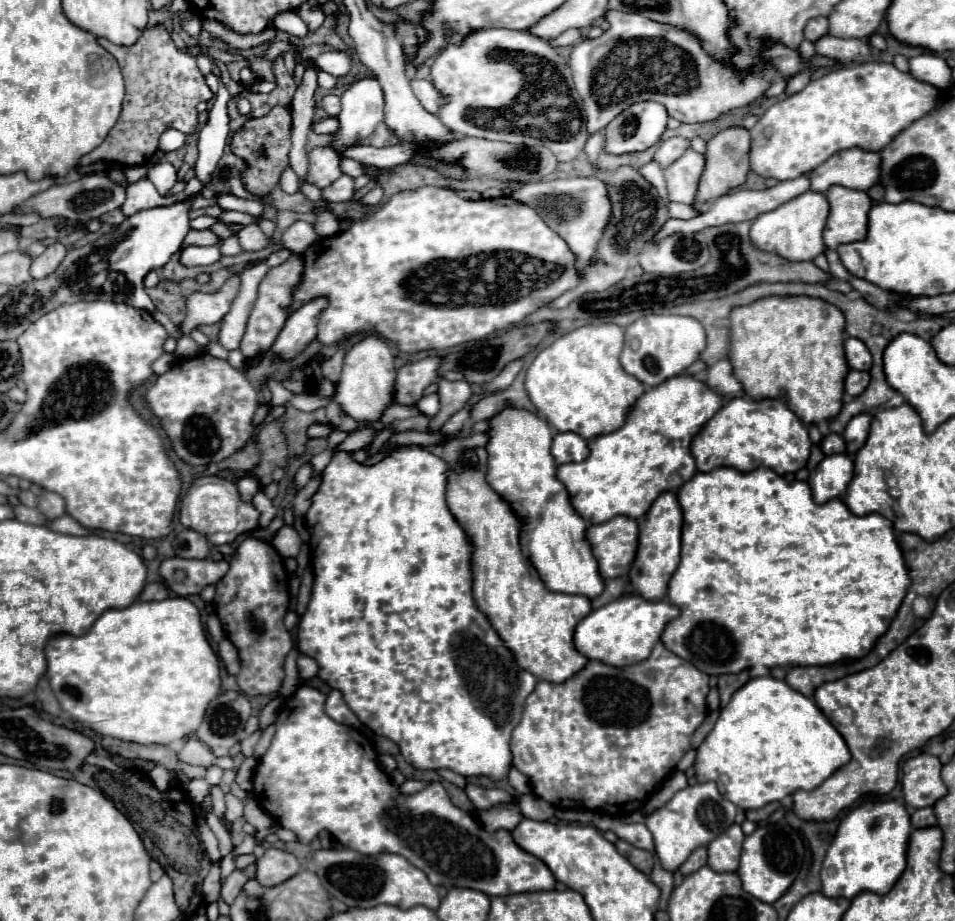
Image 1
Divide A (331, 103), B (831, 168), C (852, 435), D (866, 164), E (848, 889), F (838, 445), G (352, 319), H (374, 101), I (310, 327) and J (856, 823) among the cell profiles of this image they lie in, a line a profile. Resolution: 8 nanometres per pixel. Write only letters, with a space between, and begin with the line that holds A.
A
B D
C
E J
F
G
H
I

